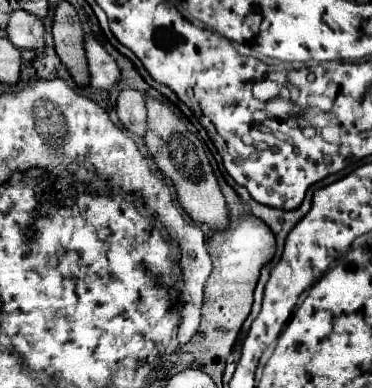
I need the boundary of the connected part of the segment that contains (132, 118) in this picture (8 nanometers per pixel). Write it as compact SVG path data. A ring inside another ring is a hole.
M124 86L118 94L118 118L120 122L132 130L136 136L144 136L146 130L146 108L144 108L144 96L138 90L132 90L130 86Z

